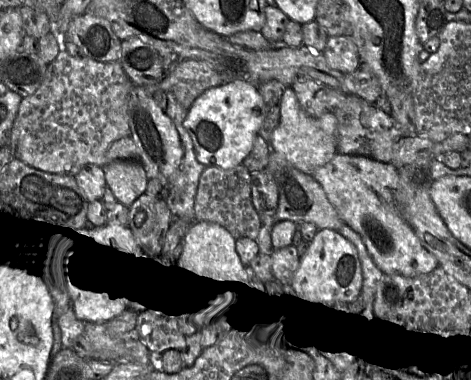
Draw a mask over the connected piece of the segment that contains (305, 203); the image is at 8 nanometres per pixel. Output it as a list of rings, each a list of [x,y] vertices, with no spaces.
[[[271,150],[267,164],[278,187],[278,206],[271,221],[261,222],[261,227],[257,236],[259,252],[270,254],[273,250],[271,242],[271,230],[273,225],[279,220],[290,220],[296,224],[302,222],[313,223],[318,229],[328,228],[338,231],[344,223],[334,206],[329,202],[320,184],[313,176],[303,173],[291,165],[281,154]]]

